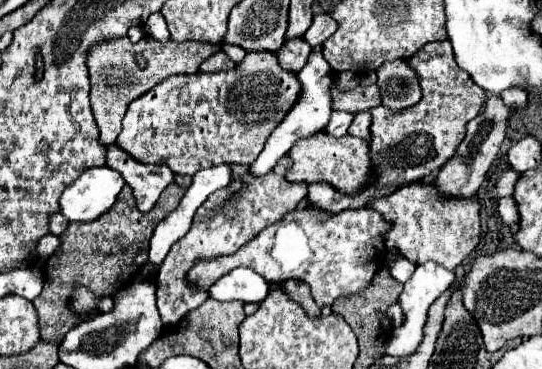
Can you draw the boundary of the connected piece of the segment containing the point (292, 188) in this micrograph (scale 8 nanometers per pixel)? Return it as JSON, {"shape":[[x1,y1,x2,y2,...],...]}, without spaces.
{"shape":[[282,157,280,163,276,163,276,167,272,169,272,173,256,177,250,173,250,167,246,165,230,165,232,181,224,189,212,193,212,197,208,197,206,203,202,203,202,207,194,215,190,231,170,249,168,257,164,259,164,265,160,267,156,287,158,311,164,327,176,325,184,313,200,307,208,299,208,291,196,289,186,279,188,269,192,269,192,265,198,259,216,259,222,255,236,253,264,227,280,221,288,211,296,209,296,205,306,197,308,193,306,183,292,183,284,177,284,173,288,173,290,167,292,161,288,157]]}

